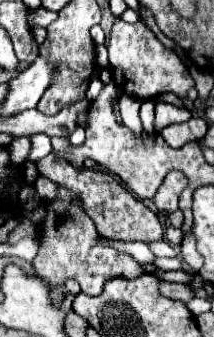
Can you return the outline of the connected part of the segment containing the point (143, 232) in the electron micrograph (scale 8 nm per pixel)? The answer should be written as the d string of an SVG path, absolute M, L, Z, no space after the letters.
M53 154L39 160L37 168L41 176L73 190L81 198L81 206L87 212L87 216L95 222L99 236L113 240L141 240L141 242L163 240L163 226L157 214L151 212L141 200L137 200L123 186L119 186L107 172L89 168L85 168L83 172L75 172L75 168L69 168L69 164L61 164L61 160L57 160Z

